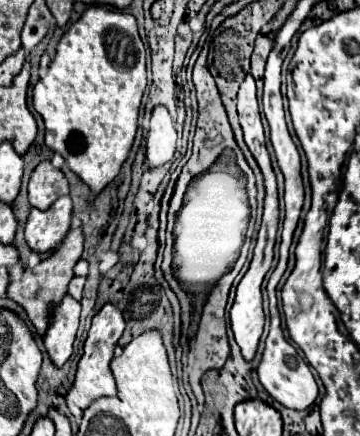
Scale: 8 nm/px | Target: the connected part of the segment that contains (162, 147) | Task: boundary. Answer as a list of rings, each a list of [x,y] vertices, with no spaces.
[[[157,105],[151,115],[151,127],[145,149],[149,169],[157,169],[163,163],[167,163],[175,153],[175,145],[177,145],[177,129],[171,121],[171,115],[163,105]]]

